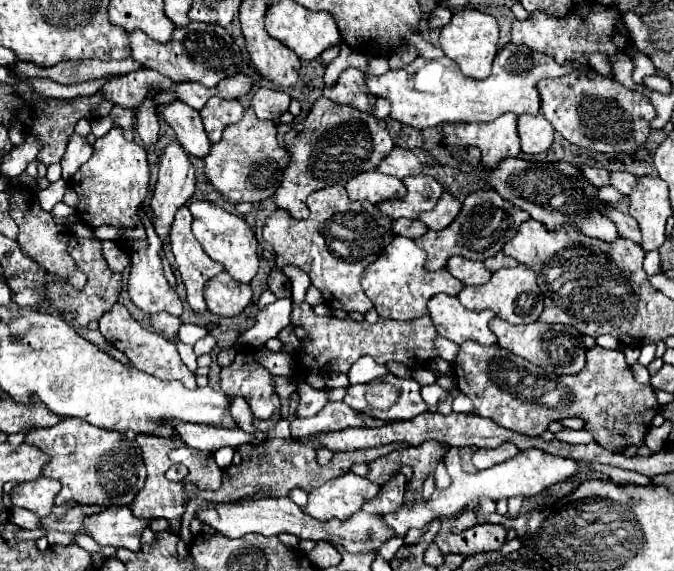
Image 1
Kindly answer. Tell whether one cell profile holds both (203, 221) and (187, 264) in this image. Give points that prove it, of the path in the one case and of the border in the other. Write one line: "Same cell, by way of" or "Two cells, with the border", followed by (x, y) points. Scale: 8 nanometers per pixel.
Two cells, with the border (188, 208), (193, 216), (191, 229), (194, 236), (202, 245), (204, 252), (214, 262), (222, 265), (224, 271)

